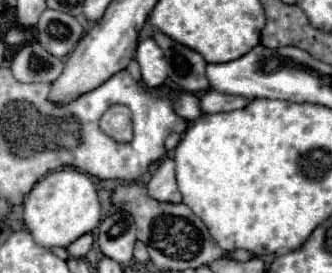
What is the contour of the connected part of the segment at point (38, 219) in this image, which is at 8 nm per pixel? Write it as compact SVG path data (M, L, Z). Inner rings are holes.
M63 168L43 176L23 200L23 220L33 240L45 248L67 248L79 236L93 232L101 222L101 204L95 184L85 172Z

